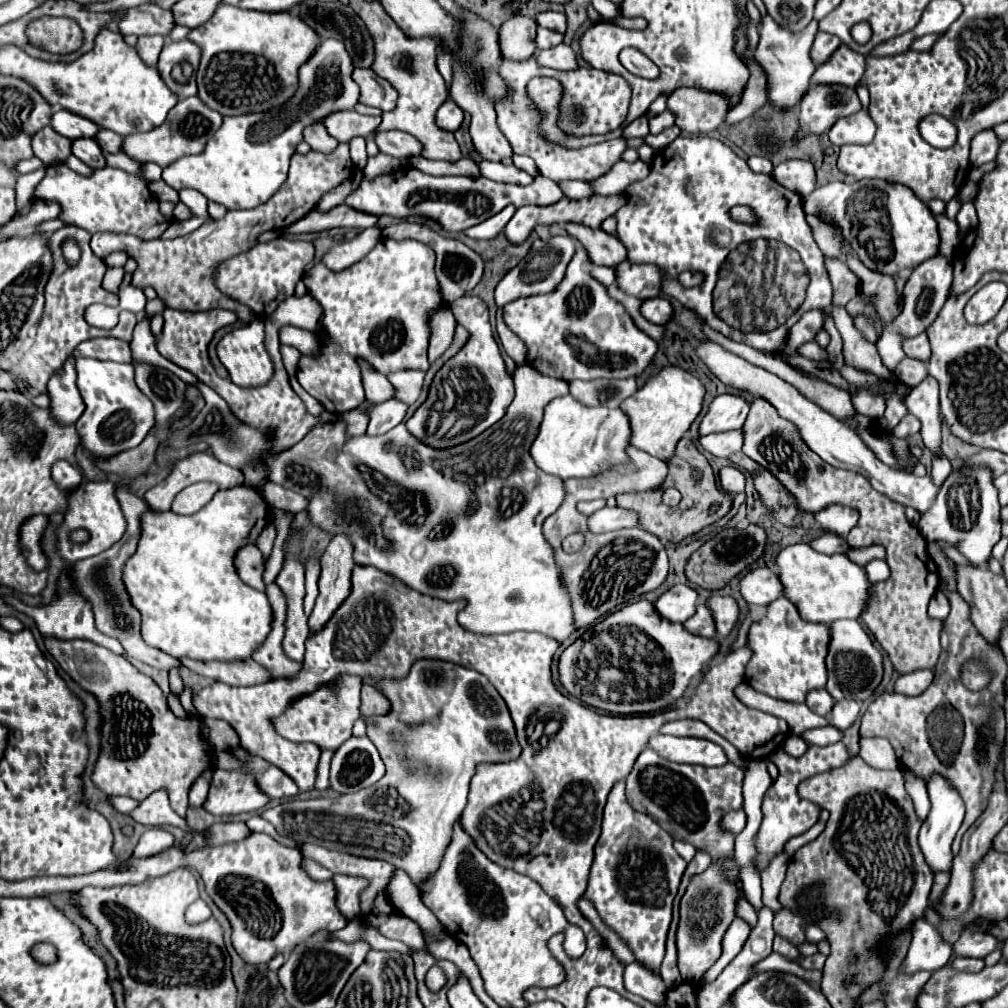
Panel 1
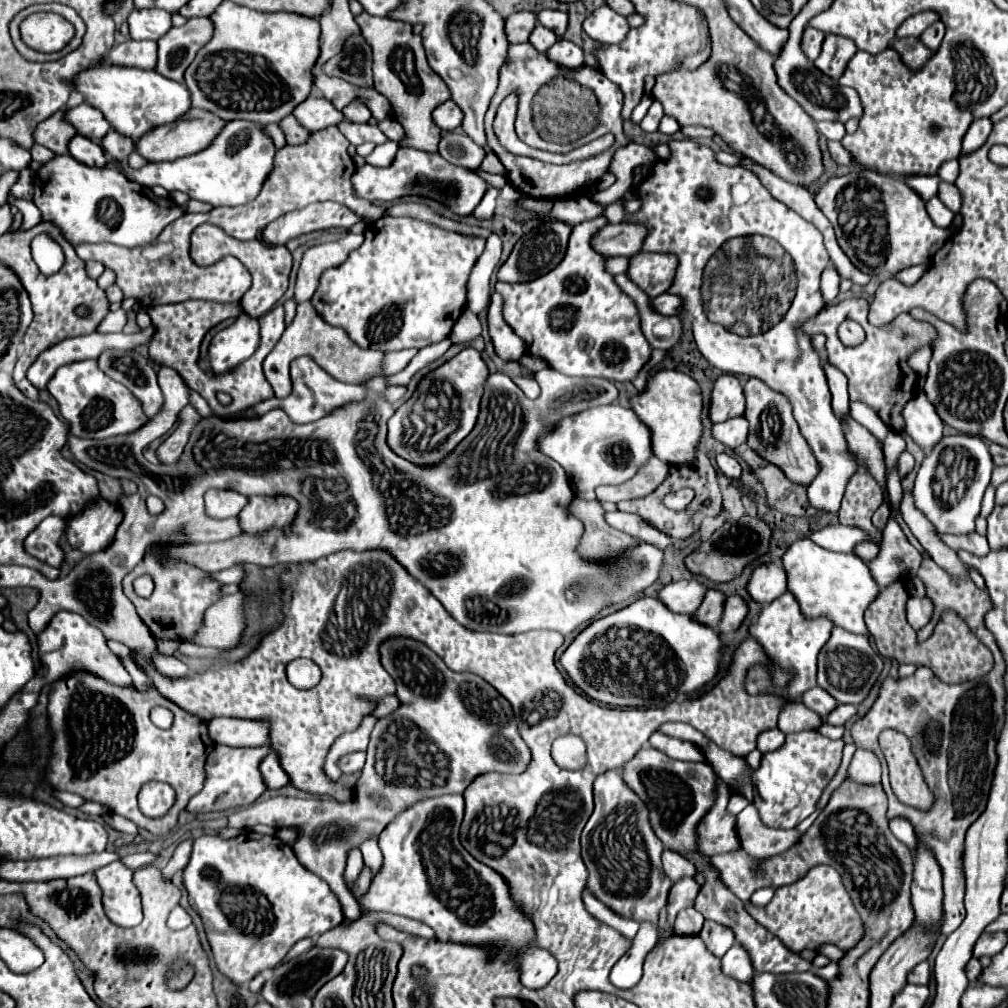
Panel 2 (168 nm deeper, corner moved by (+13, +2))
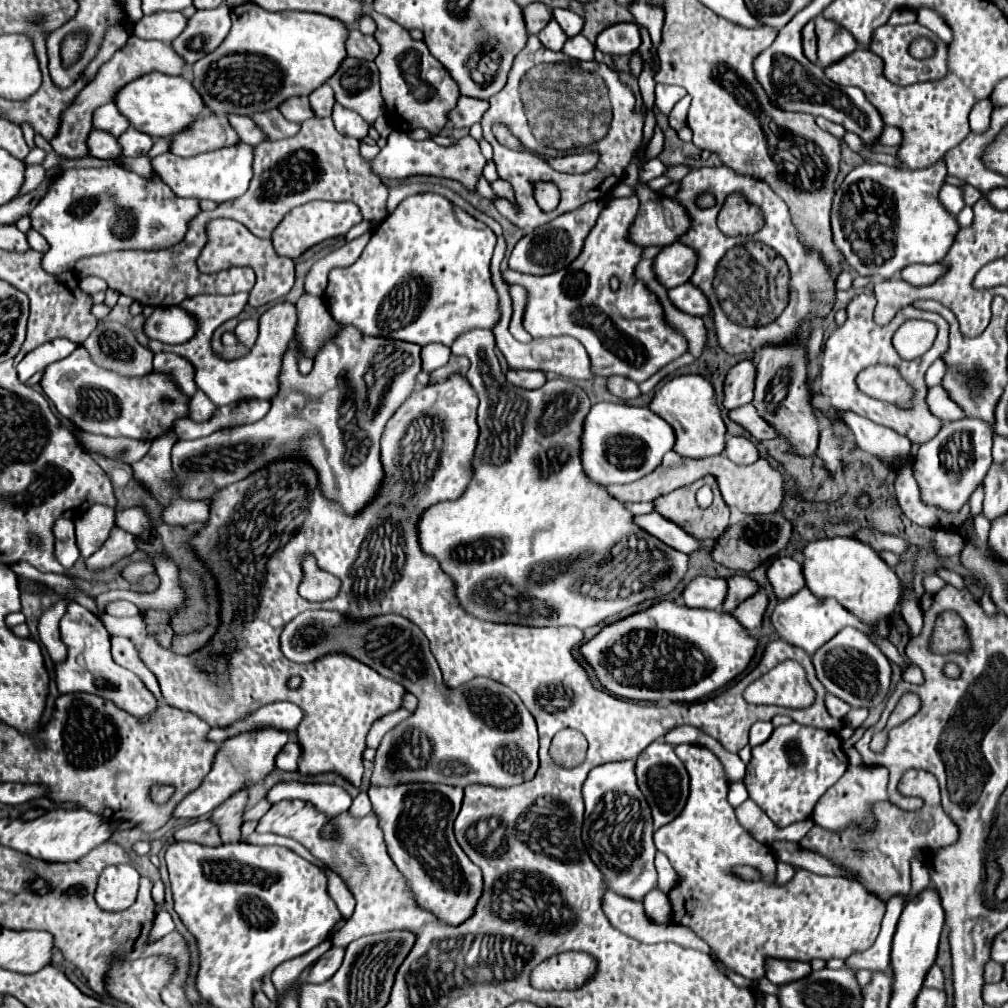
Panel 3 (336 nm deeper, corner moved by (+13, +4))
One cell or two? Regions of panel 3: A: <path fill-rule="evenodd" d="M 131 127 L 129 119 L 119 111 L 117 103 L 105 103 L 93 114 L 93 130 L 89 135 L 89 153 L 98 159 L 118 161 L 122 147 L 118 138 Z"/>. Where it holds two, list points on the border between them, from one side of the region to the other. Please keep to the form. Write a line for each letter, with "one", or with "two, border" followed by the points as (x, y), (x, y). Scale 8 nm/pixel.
A: two, border (93, 128), (106, 130), (116, 138)

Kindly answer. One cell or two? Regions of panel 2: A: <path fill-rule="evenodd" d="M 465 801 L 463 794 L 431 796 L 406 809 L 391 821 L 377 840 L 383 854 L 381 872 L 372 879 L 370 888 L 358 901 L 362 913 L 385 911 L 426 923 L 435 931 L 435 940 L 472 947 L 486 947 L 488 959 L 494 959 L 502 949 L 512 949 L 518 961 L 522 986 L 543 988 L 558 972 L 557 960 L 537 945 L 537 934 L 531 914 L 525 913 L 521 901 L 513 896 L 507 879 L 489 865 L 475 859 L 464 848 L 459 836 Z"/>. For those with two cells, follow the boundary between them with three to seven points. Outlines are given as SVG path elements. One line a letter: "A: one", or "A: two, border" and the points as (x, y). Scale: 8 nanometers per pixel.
A: one

